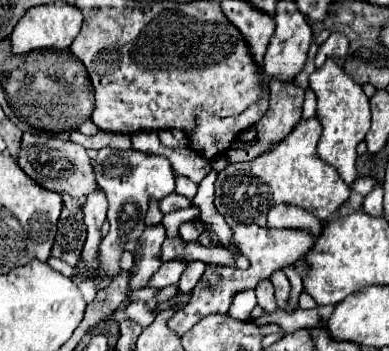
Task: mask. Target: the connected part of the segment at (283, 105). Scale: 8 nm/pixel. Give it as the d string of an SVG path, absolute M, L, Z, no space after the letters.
M276 78L270 80L270 108L266 116L256 124L258 130L258 144L242 144L240 152L228 150L228 158L232 162L248 162L260 156L262 152L268 152L276 142L282 142L288 132L294 130L294 126L300 122L302 114L302 102L304 102L304 90L296 86L294 82L278 82Z

